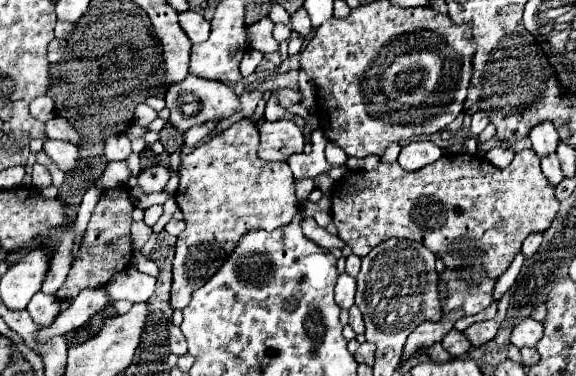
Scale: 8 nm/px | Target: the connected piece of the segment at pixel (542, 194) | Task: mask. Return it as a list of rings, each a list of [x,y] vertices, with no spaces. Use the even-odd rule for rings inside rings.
[[[521,150],[521,152],[517,152],[515,158],[513,158],[513,162],[511,162],[507,168],[495,168],[493,164],[489,164],[487,160],[483,160],[481,156],[473,156],[473,154],[451,154],[451,156],[449,156],[449,154],[443,154],[443,156],[441,156],[437,162],[433,162],[431,166],[425,166],[425,168],[415,170],[415,172],[403,170],[397,162],[383,162],[383,160],[381,160],[375,170],[359,174],[359,178],[357,178],[355,184],[351,184],[351,182],[347,184],[347,180],[349,180],[349,176],[343,176],[341,182],[337,182],[337,186],[335,186],[333,192],[331,192],[331,216],[333,216],[333,224],[337,226],[337,236],[339,236],[345,244],[351,246],[353,254],[357,254],[359,258],[363,258],[371,248],[375,248],[377,244],[385,242],[385,240],[391,238],[391,236],[409,238],[409,240],[423,240],[423,244],[425,244],[431,252],[435,252],[435,254],[439,254],[439,256],[443,258],[443,262],[445,262],[447,268],[473,268],[475,274],[479,274],[481,268],[483,268],[491,278],[499,278],[499,276],[509,268],[509,264],[511,264],[515,252],[521,250],[523,240],[525,240],[531,232],[545,232],[545,230],[549,228],[551,220],[555,218],[557,210],[559,210],[559,202],[557,202],[555,192],[553,192],[555,188],[553,188],[553,186],[547,182],[547,178],[543,176],[543,172],[541,172],[541,160],[539,160],[539,156],[537,156],[533,150]]]

